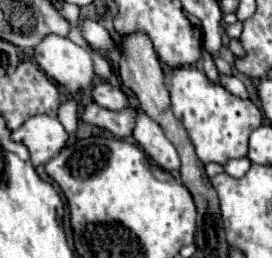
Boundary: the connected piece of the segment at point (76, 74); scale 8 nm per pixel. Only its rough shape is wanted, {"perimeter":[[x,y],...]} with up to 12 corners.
{"perimeter":[[47,34],[33,58],[69,94],[93,84],[91,54]]}

